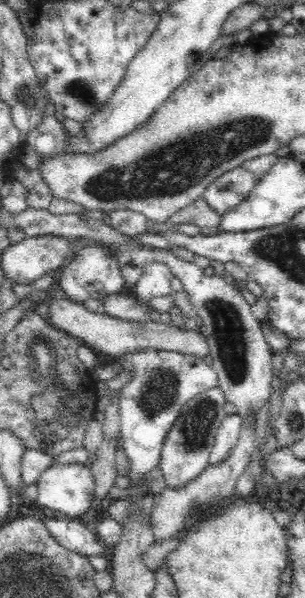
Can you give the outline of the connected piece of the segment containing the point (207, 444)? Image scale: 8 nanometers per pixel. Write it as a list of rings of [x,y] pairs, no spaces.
[[[210,388],[198,396],[191,398],[182,406],[180,414],[166,435],[161,450],[159,469],[164,478],[163,487],[170,489],[184,489],[193,482],[206,468],[209,468],[209,459],[214,447],[215,434],[219,430],[222,420],[226,418],[224,404],[226,397],[221,388]]]

